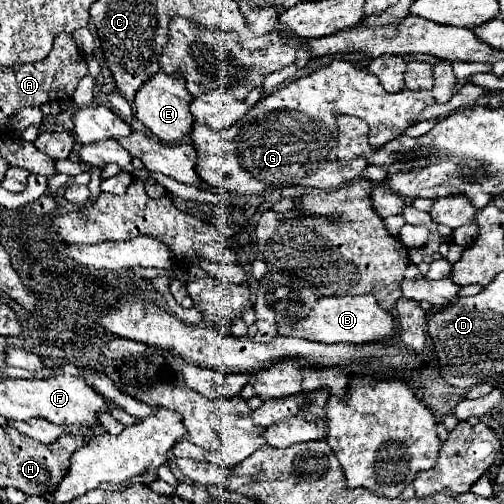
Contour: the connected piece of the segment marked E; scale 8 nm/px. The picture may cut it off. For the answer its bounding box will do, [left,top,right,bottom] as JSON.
[133,72,193,142]

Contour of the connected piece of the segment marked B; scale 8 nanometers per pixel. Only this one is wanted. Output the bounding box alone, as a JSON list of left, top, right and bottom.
[277,294,393,344]

